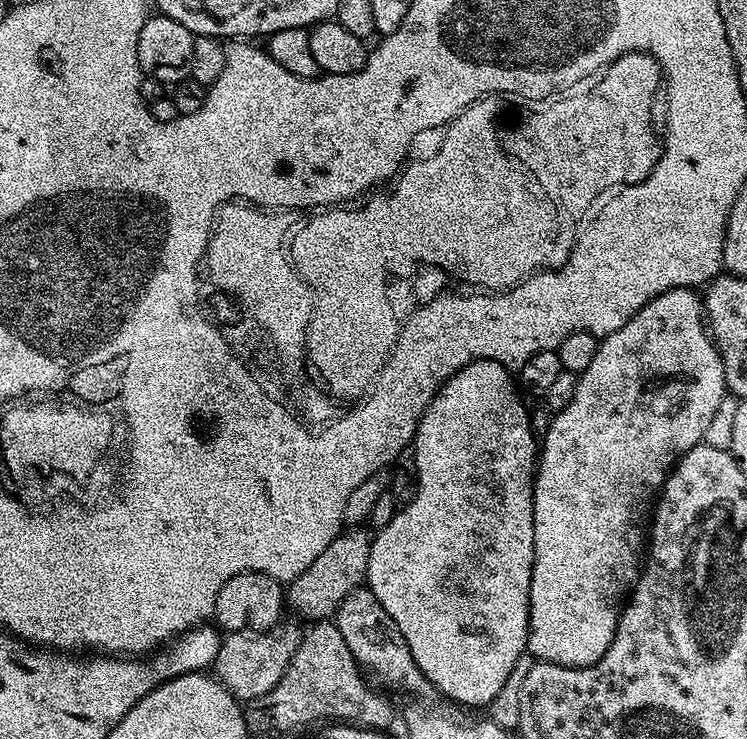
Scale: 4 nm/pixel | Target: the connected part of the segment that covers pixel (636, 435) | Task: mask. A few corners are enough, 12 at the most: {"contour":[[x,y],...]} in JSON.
{"contour":[[701,297],[600,340],[542,432],[527,651],[610,650],[726,398]]}

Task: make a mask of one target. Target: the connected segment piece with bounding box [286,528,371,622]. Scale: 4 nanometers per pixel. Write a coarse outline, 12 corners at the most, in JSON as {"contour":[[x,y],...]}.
{"contour":[[343,531],[286,588],[310,622],[367,577],[371,539]]}

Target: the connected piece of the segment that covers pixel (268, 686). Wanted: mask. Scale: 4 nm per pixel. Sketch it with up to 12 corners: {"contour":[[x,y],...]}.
{"contour":[[302,628],[229,631],[214,675],[241,702],[274,690]]}

